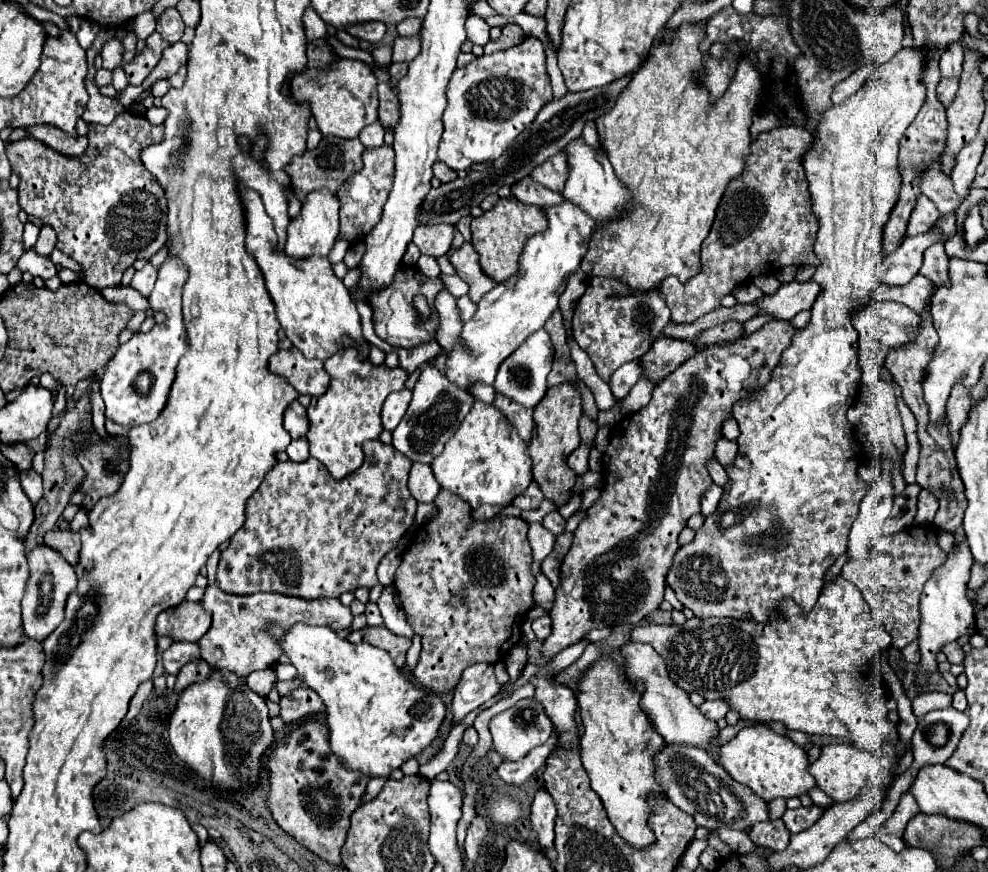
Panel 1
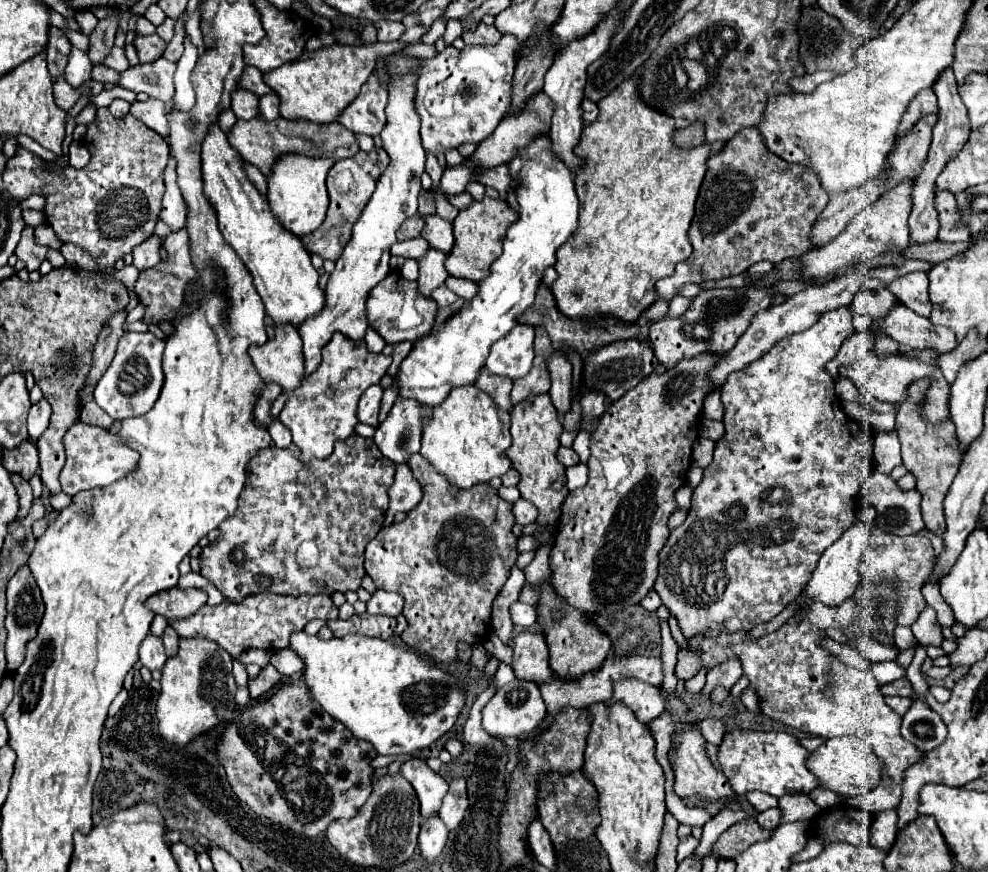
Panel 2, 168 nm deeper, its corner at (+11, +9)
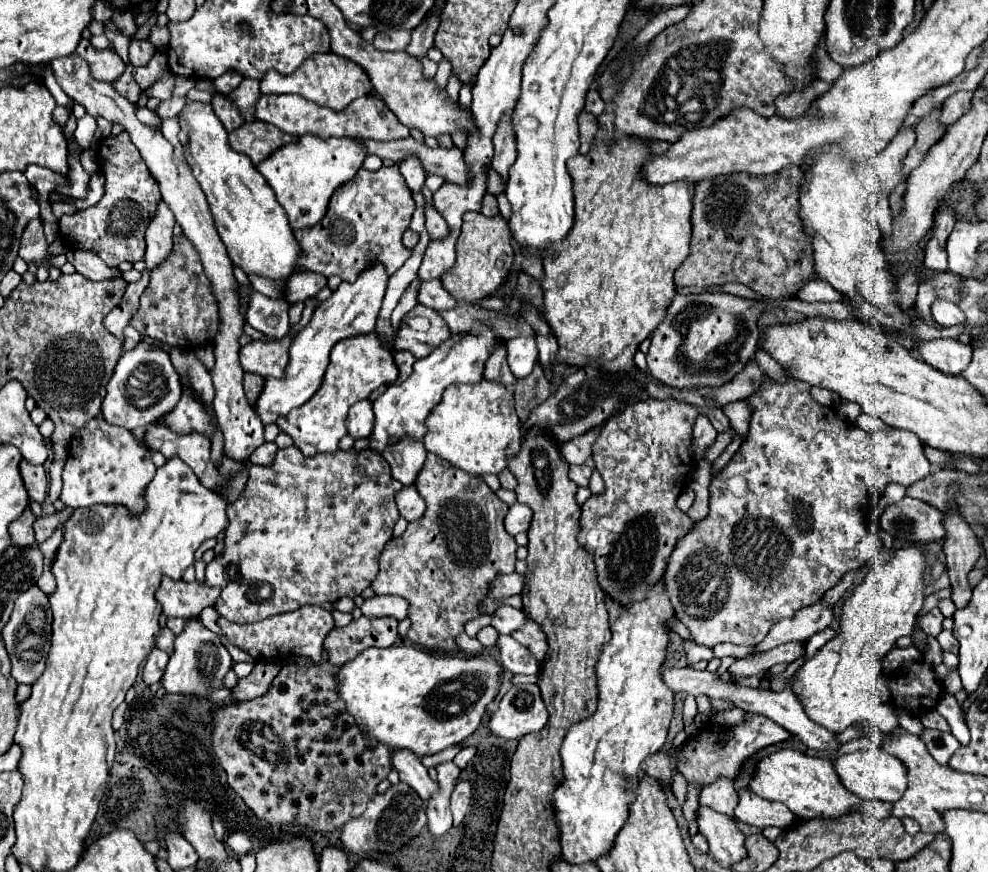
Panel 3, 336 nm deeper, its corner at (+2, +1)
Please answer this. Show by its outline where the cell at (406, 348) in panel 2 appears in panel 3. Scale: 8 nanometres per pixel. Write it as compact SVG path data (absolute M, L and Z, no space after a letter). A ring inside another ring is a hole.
M397 349L393 351L393 357L395 357L395 365L399 367L397 383L403 383L411 375L411 367L415 363L415 357L409 351L397 351Z

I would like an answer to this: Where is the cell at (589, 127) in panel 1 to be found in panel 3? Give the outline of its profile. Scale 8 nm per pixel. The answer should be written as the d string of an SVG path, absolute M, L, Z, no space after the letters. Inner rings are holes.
M591 87L591 89L587 91L587 97L585 97L585 111L593 113L593 115L597 117L597 115L603 113L603 109L605 109L605 101L603 101L601 95L597 93L597 89Z

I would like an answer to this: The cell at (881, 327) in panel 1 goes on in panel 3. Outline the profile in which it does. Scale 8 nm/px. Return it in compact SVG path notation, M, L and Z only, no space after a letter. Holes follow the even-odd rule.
M957 339L919 341L915 353L919 353L925 363L947 375L961 375L971 363L971 347Z

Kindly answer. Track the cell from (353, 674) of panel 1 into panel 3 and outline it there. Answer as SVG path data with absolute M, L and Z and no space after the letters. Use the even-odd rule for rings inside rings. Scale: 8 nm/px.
M393 645L393 647L387 647L387 649L367 649L363 653L359 653L351 663L345 663L339 671L337 671L337 679L341 681L339 685L339 695L341 699L347 703L347 711L351 711L351 715L355 715L355 719L359 719L359 723L363 723L363 727L367 729L367 733L371 737L375 737L379 743L387 745L389 749L409 749L413 751L417 757L425 757L425 755L435 755L451 745L457 745L461 743L463 739L467 739L481 723L485 711L487 711L487 705L497 697L499 689L501 689L501 673L503 673L503 667L499 661L495 661L491 655L487 653L481 653L481 655L463 655L463 653L447 653L447 655L441 655L441 653L427 653L419 647L407 647L407 645Z

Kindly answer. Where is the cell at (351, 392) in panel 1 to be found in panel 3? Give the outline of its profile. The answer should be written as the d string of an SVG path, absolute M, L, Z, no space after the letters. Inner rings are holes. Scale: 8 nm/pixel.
M377 331L343 339L331 349L331 361L317 393L305 405L291 409L285 417L279 417L277 427L283 433L291 435L303 455L335 453L339 439L347 435L347 407L351 407L351 403L357 403L359 399L367 399L373 389L395 379L397 367L393 363L393 351L385 345Z

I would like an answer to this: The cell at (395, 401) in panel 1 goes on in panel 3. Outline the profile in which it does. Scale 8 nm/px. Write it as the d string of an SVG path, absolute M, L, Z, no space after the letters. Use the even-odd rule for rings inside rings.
M363 399L349 407L347 413L347 435L361 439L371 435L371 401Z

